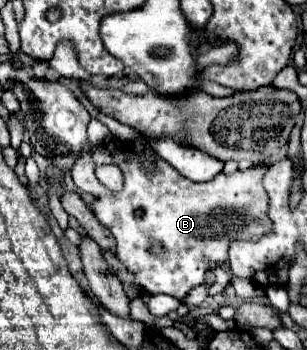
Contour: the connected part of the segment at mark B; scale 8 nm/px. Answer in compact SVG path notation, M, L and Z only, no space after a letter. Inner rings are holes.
M112 139L104 145L92 145L78 161L74 163L72 175L74 183L80 191L92 195L92 213L96 219L108 227L116 239L116 259L134 273L136 285L142 287L150 295L166 293L176 299L182 299L188 295L190 289L206 285L208 277L202 273L202 257L206 257L212 265L222 265L228 261L228 243L234 239L244 239L244 241L258 241L268 229L270 229L270 219L268 219L268 193L262 185L262 177L266 173L268 165L260 163L254 165L246 171L234 171L230 175L218 173L212 181L208 183L196 183L186 177L182 177L170 163L162 161L160 157L154 159L154 173L148 173L144 169L144 159L136 155L132 143ZM100 165L118 165L124 173L124 187L118 193L112 193L106 189L94 175L96 167ZM222 229L222 237L216 237L214 233Z

